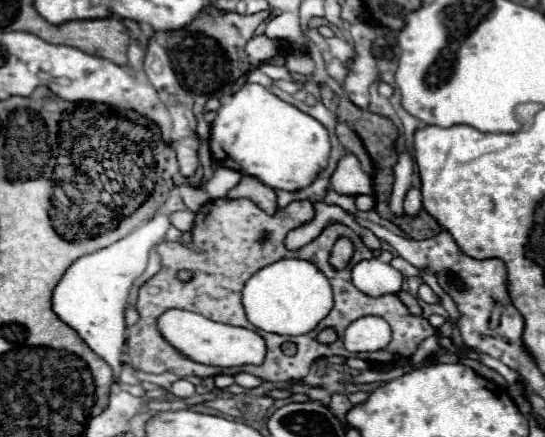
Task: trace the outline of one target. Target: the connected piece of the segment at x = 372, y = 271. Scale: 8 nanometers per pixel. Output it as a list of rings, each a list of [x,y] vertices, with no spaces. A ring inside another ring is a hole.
[[[380,256],[372,260],[362,260],[352,268],[354,286],[368,296],[396,294],[402,288],[402,280],[402,274]]]

